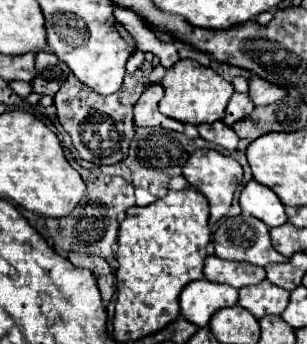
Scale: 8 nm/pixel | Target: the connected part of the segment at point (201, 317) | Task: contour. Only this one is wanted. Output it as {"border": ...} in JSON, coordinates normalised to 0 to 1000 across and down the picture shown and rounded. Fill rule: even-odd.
{"border":[[[678,814],[619,820],[586,855],[593,919],[645,953],[678,948],[691,913],[717,895],[762,890],[775,878],[775,843],[743,826],[697,826]]]}

